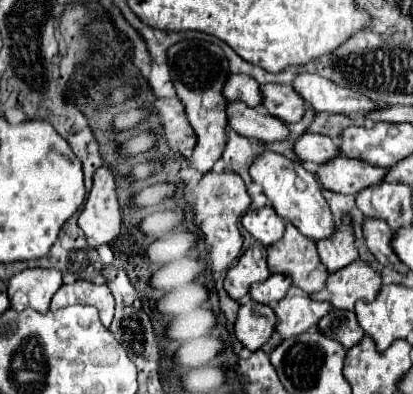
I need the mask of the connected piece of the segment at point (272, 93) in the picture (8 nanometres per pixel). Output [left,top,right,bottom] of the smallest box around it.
[261,85,305,123]

